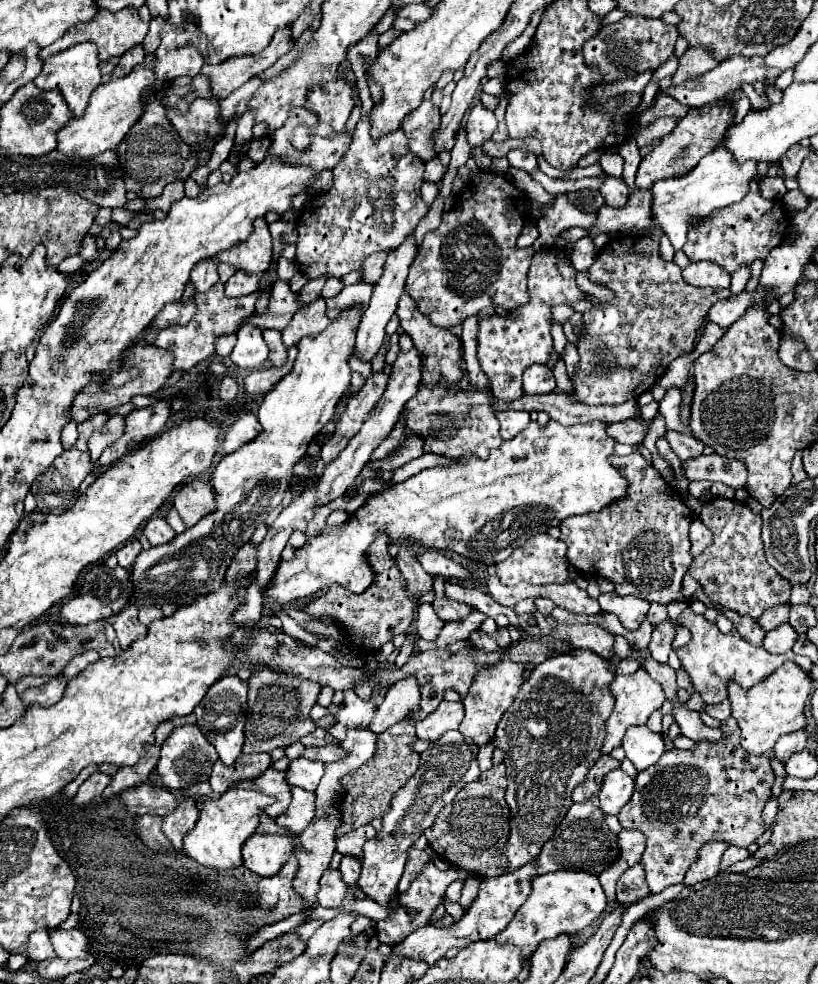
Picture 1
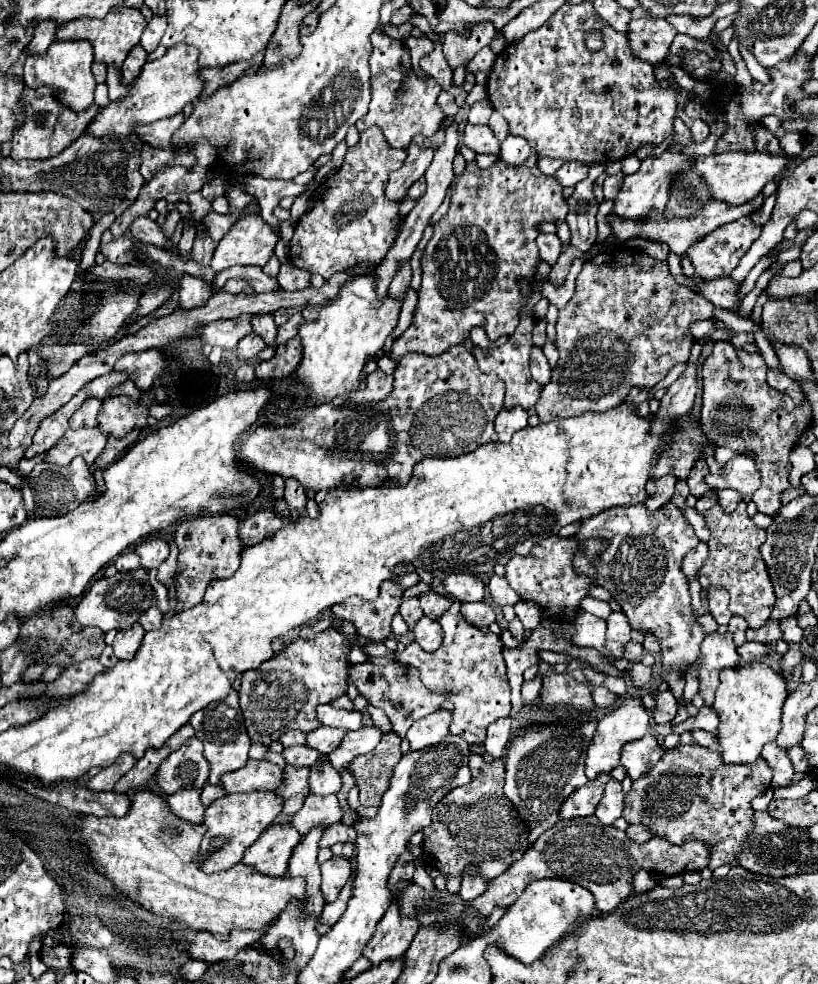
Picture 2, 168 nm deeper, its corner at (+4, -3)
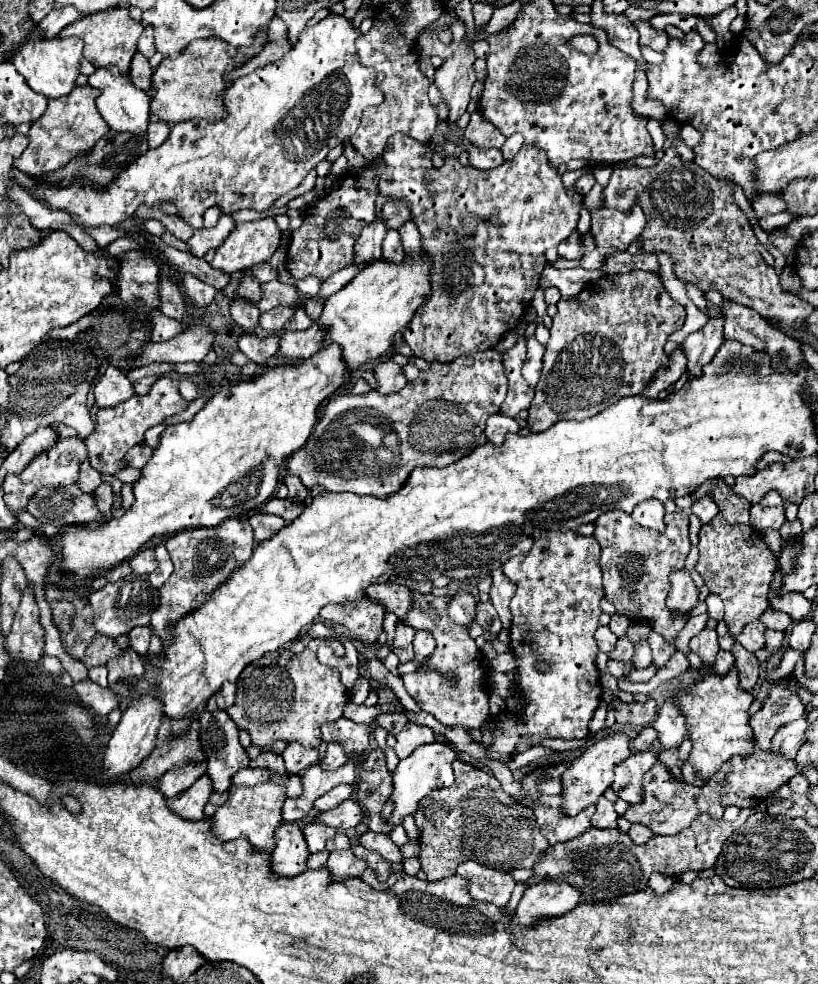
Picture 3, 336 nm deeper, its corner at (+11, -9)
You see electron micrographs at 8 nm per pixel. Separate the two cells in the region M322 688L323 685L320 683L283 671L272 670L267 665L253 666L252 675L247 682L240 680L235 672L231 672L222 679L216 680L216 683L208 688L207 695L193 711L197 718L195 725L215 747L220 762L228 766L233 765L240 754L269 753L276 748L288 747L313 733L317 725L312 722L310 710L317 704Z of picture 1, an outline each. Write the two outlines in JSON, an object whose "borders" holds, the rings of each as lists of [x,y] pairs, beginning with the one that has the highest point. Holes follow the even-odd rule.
{"borders":[[[[267,665],[253,666],[247,682],[248,712],[245,714],[243,754],[269,753],[276,748],[285,748],[316,730],[317,725],[312,722],[310,710],[317,704],[323,685],[272,670]]],[[[231,672],[222,679],[216,680],[216,683],[208,688],[207,695],[202,698],[199,706],[193,711],[197,718],[195,725],[199,727],[209,743],[215,747],[219,760],[224,765],[233,765],[240,754],[243,754],[248,691],[248,682],[240,680],[235,672]]]]}

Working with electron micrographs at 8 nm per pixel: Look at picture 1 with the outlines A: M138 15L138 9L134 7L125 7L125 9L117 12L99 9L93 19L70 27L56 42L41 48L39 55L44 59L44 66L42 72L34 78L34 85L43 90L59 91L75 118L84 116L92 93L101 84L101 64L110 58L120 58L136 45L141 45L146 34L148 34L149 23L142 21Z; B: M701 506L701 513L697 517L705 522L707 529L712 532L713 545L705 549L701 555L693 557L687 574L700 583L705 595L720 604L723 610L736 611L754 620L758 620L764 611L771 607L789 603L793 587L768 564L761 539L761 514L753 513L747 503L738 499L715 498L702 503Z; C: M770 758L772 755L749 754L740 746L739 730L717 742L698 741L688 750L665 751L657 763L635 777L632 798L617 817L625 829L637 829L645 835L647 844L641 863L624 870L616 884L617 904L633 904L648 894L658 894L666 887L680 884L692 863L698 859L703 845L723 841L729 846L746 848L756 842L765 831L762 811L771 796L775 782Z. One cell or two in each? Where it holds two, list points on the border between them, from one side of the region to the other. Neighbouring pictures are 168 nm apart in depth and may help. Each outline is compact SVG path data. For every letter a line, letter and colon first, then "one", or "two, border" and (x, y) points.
A: two, border (44, 59), (50, 53), (89, 41), (96, 47), (102, 62)
B: one
C: two, border (641, 862), (644, 869), (644, 878), (651, 893)

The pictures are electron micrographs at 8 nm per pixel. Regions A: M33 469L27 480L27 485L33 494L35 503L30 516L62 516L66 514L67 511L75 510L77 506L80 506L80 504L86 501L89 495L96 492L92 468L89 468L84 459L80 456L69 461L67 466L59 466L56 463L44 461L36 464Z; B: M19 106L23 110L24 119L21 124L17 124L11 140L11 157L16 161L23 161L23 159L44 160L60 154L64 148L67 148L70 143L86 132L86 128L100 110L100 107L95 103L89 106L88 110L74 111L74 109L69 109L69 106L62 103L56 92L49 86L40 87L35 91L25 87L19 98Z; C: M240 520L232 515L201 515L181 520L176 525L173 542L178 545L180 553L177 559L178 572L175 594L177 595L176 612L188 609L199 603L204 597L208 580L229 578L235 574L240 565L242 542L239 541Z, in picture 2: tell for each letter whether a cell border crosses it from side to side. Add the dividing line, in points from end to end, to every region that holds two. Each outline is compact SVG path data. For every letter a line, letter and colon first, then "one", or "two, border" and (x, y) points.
A: one
B: one
C: one

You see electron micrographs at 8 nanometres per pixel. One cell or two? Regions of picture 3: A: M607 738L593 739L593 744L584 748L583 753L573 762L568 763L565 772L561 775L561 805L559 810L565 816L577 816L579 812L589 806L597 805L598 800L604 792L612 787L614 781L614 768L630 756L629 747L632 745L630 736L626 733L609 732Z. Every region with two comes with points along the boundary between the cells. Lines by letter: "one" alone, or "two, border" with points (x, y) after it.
A: one

